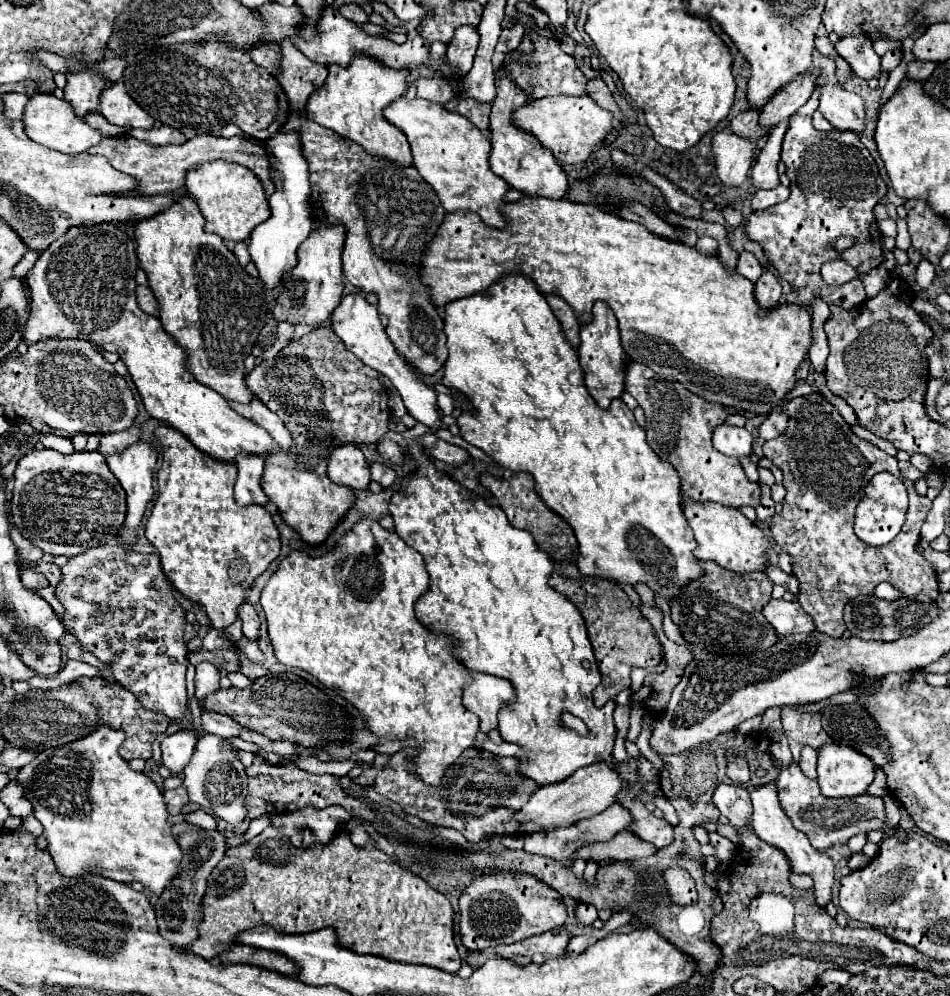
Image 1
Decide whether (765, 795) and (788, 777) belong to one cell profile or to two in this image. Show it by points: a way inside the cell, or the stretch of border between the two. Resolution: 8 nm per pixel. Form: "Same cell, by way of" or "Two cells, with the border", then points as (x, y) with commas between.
Two cells, with the border (774, 783), (777, 788), (777, 797), (780, 801), (781, 809), (788, 816), (791, 825), (796, 830), (806, 834), (810, 844), (816, 850), (824, 851)

